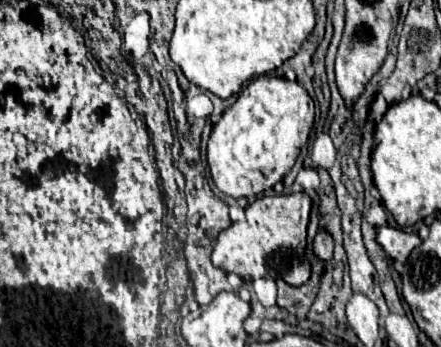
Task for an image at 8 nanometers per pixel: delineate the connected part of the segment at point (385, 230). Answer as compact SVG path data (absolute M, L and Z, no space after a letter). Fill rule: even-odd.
M379 226L375 240L385 250L389 260L395 260L401 264L409 258L413 248L417 248L421 244L421 238L417 234L403 232L403 230L397 230L391 226Z

